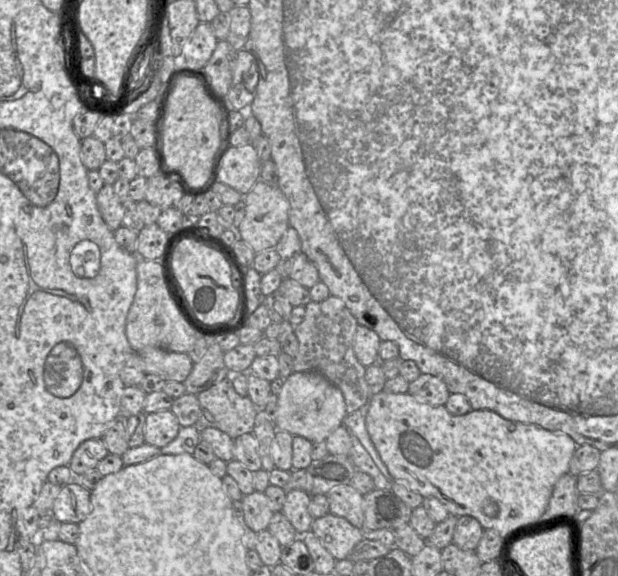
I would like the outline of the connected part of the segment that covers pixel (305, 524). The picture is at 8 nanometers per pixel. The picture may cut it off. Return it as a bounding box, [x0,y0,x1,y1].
[281,490,314,535]

